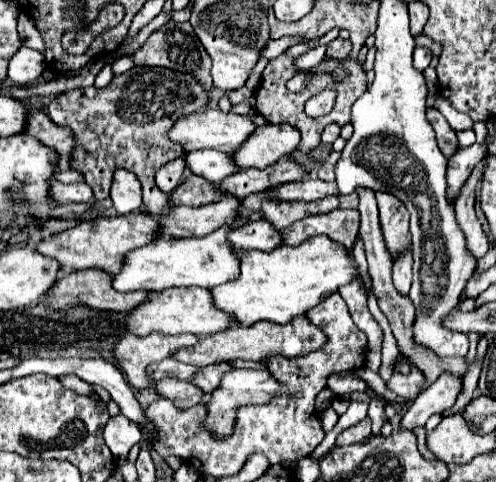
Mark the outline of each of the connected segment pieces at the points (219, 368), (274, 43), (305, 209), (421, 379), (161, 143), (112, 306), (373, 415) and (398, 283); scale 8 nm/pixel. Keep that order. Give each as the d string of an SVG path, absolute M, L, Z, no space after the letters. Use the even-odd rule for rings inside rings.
M221 362L221 364L213 364L213 366L207 366L203 368L203 372L199 372L191 382L193 384L199 384L199 388L203 388L207 394L215 392L221 384L221 378L225 372L231 372L235 370L235 366L231 366L229 362Z
M283 36L283 38L279 38L279 40L271 40L267 46L265 46L265 50L263 50L263 54L261 56L265 56L265 58L277 58L279 54L283 54L289 46L295 46L295 44L299 44L299 42L303 42L303 36Z
M327 196L317 202L279 202L279 200L265 200L263 202L263 216L275 226L275 228L285 228L291 222L297 222L301 218L307 218L311 214L323 214L329 210L339 208L337 196Z
M415 366L411 368L409 376L401 376L395 372L393 378L387 382L387 388L405 400L415 400L419 396L419 392L423 390L423 386L425 386L425 376Z
M131 68L101 90L91 86L63 92L49 104L49 118L75 132L77 146L71 168L85 174L85 182L93 188L95 200L109 196L113 172L125 168L139 178L147 212L159 216L171 212L175 206L171 204L171 194L155 186L155 172L183 152L179 144L167 140L167 132L179 116L199 112L207 102L209 92L191 74L167 68Z
M91 268L91 270L79 270L79 272L71 272L63 278L59 278L53 286L53 292L49 294L47 302L51 308L55 310L67 310L73 304L87 304L89 308L97 308L97 310L113 310L113 312L131 312L131 308L135 308L135 304L139 304L139 300L147 300L149 292L115 292L115 288L111 288L111 274L103 272L99 268Z
M367 388L366 390L367 395L370 398L370 405L368 409L367 416L372 421L372 434L373 435L379 435L380 429L387 420L385 412L384 412L384 405L385 405L385 399L376 394L369 394L369 393L375 393L375 391L371 388ZM374 401L380 401L380 402L374 402Z
M403 250L399 256L393 260L393 284L401 294L409 294L411 288L411 266L413 266L413 256L411 250Z

